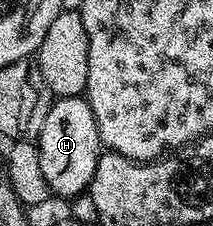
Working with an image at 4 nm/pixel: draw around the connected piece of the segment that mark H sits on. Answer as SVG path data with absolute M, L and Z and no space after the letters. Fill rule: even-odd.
M86 96L52 100L51 110L49 115L45 115L45 123L37 138L37 148L45 183L56 198L59 196L70 199L90 190L93 171L97 171L101 146L97 123L93 119L93 111Z

